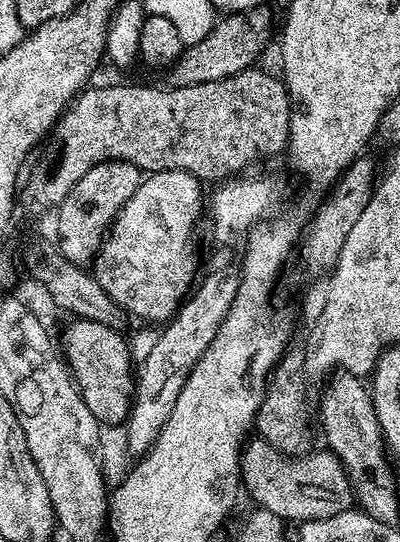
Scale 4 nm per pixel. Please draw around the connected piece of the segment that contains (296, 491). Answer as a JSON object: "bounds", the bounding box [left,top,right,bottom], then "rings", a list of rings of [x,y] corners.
{"bounds":[239,438,354,524],"rings":[[[262,438],[248,439],[243,445],[242,453],[239,457],[239,474],[242,487],[245,489],[258,507],[263,507],[273,514],[277,514],[285,522],[293,521],[294,524],[313,521],[315,519],[329,518],[342,511],[350,509],[354,505],[354,492],[347,477],[347,471],[343,468],[343,463],[335,457],[329,450],[323,452],[313,452],[307,450],[302,455],[288,458],[282,455],[271,444]]]}

